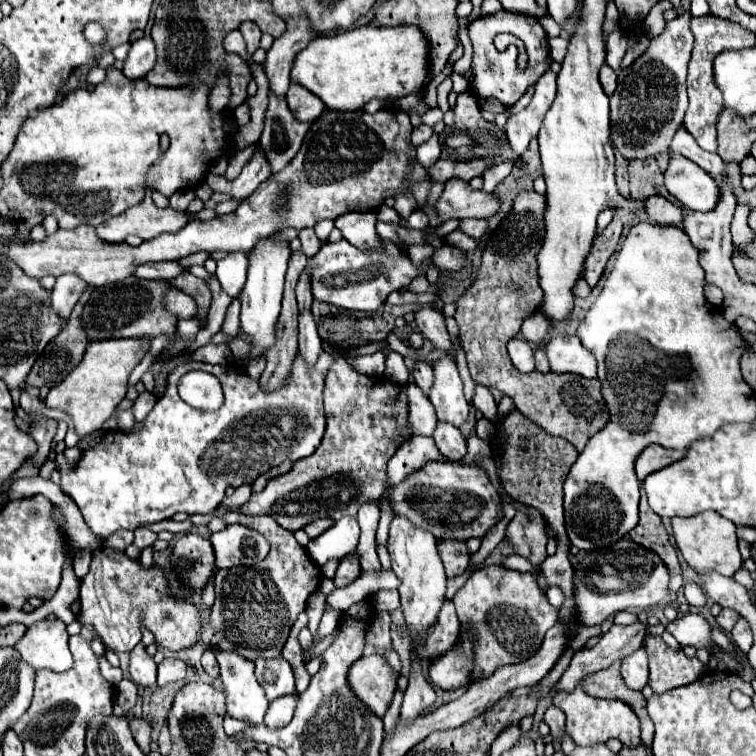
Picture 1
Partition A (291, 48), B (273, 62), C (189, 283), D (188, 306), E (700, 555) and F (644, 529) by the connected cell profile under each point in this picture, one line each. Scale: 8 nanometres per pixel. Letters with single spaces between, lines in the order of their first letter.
A B
C
D
E
F

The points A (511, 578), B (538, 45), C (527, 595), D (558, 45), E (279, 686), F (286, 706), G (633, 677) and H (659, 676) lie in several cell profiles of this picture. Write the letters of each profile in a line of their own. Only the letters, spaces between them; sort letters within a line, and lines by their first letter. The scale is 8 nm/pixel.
A C
B
D
E
F
G
H

